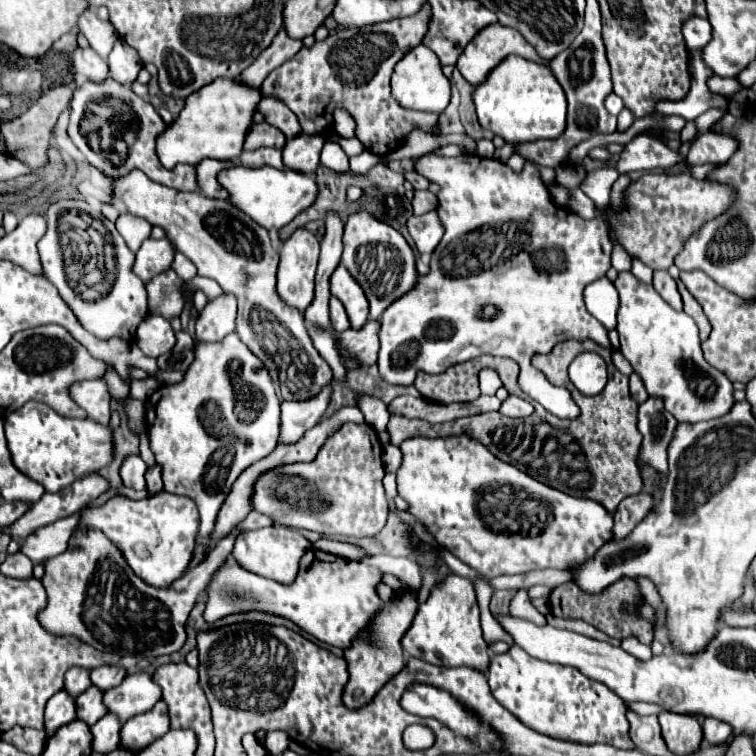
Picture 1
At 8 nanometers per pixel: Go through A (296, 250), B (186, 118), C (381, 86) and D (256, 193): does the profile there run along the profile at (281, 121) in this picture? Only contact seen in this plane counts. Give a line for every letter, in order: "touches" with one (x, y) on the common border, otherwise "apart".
A: apart
B: touches (258, 101)
C: touches (287, 105)
D: apart

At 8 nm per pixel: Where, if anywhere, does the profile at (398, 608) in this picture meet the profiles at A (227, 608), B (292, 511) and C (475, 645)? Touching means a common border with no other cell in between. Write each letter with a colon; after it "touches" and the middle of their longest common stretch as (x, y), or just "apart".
A: touches (366, 628)
B: apart
C: touches (406, 630)

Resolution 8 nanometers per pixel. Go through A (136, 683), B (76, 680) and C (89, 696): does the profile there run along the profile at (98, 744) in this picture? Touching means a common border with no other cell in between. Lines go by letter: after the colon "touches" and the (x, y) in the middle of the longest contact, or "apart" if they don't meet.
A: touches (115, 717)
B: apart
C: touches (98, 720)

